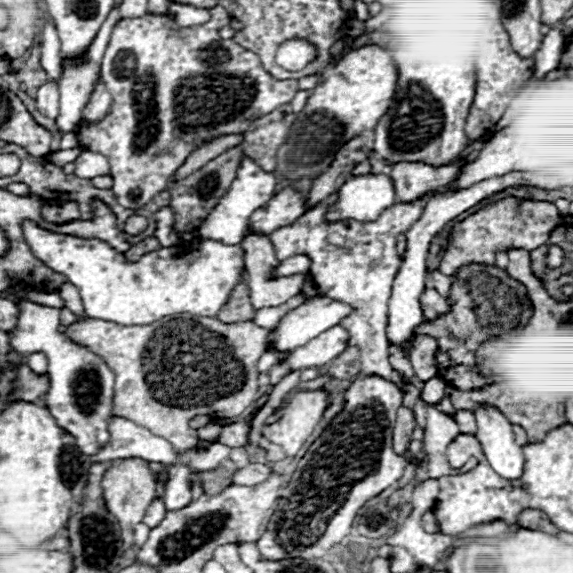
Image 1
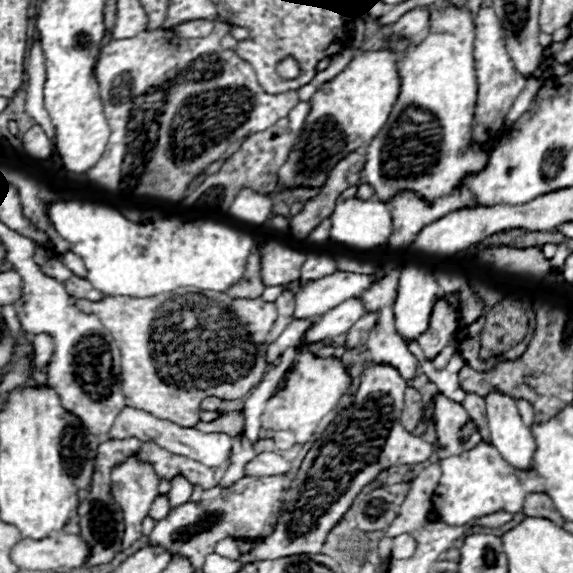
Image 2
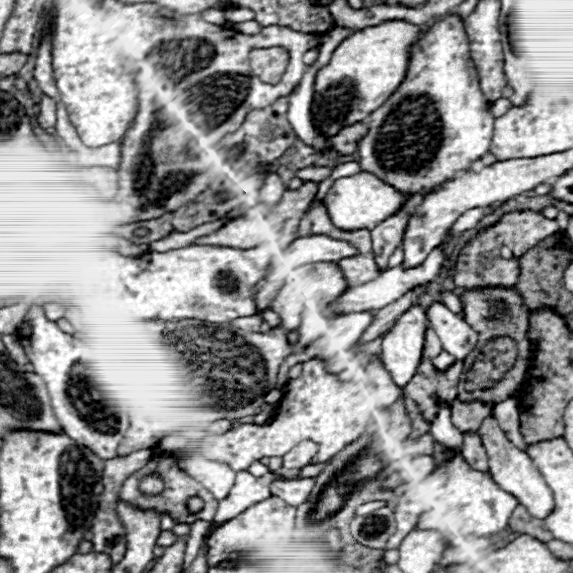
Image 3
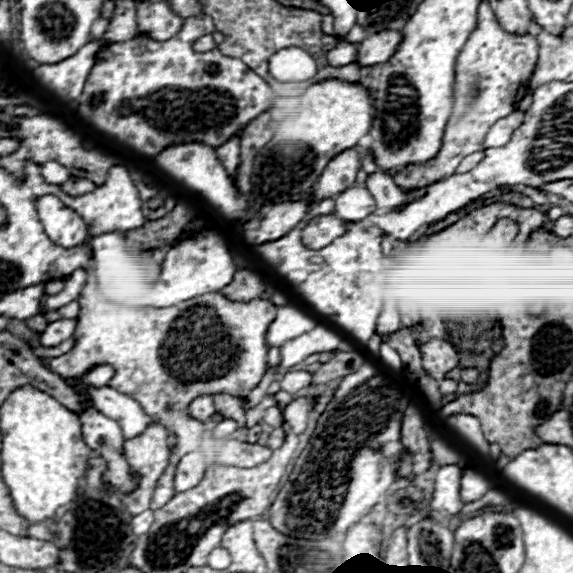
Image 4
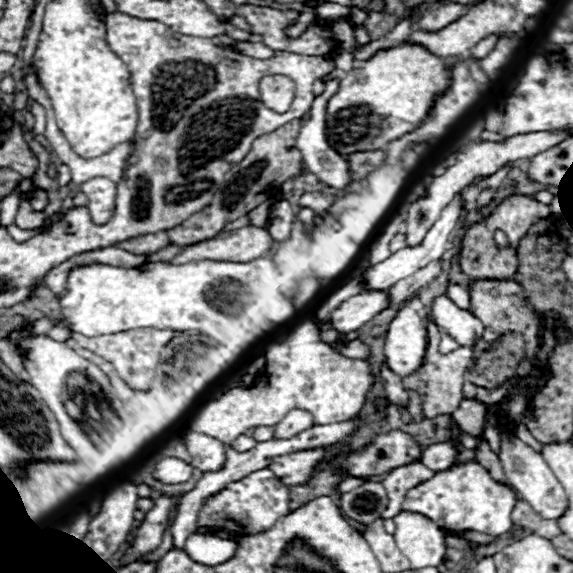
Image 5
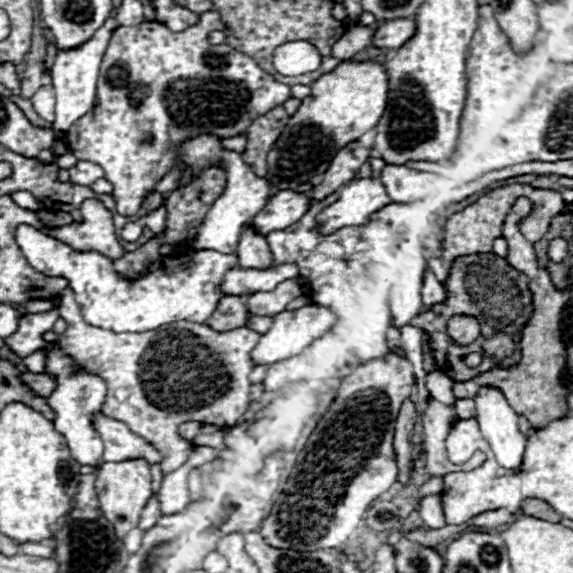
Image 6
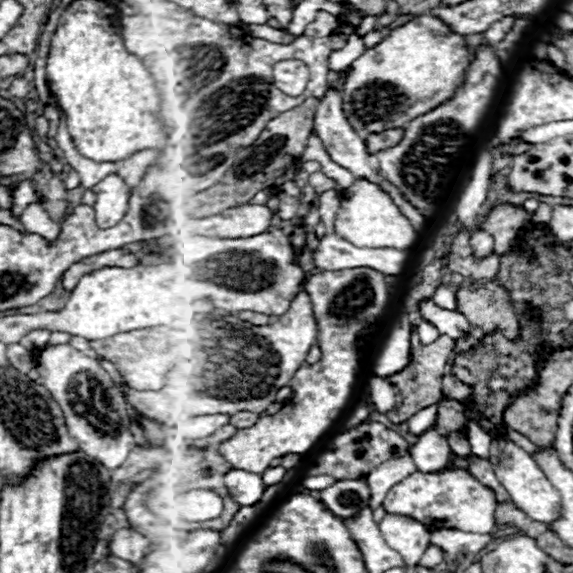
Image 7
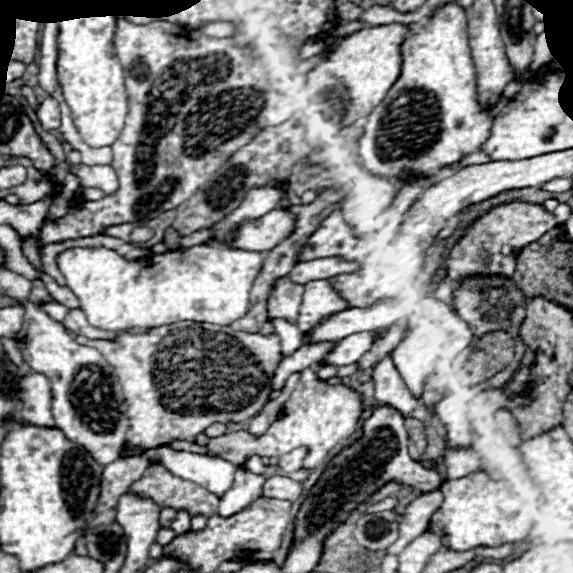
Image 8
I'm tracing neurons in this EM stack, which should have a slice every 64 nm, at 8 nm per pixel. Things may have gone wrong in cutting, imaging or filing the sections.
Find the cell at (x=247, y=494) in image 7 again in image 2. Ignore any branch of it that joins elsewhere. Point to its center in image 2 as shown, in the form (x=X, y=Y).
(x=208, y=449)

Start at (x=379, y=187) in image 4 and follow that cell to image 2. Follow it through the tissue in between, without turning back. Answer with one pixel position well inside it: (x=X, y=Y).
(x=410, y=215)

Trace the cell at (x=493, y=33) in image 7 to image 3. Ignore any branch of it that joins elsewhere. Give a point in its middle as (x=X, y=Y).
(x=466, y=9)

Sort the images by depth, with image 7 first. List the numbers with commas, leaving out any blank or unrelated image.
7, 5, 3, 8, 2, 1, 6, 4

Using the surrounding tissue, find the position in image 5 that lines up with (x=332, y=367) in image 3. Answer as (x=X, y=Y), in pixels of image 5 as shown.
(x=314, y=336)

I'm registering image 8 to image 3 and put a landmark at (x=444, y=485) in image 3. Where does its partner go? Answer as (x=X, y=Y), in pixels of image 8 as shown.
(x=459, y=501)

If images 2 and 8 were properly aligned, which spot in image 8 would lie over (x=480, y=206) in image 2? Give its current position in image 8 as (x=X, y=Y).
(x=482, y=164)

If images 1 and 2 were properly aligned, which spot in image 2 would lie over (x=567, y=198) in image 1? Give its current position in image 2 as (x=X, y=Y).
(x=557, y=236)

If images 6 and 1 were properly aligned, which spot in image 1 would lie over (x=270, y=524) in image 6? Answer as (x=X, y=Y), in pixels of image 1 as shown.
(x=266, y=530)

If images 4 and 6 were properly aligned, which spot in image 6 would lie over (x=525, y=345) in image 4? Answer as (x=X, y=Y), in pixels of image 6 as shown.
(x=550, y=313)

